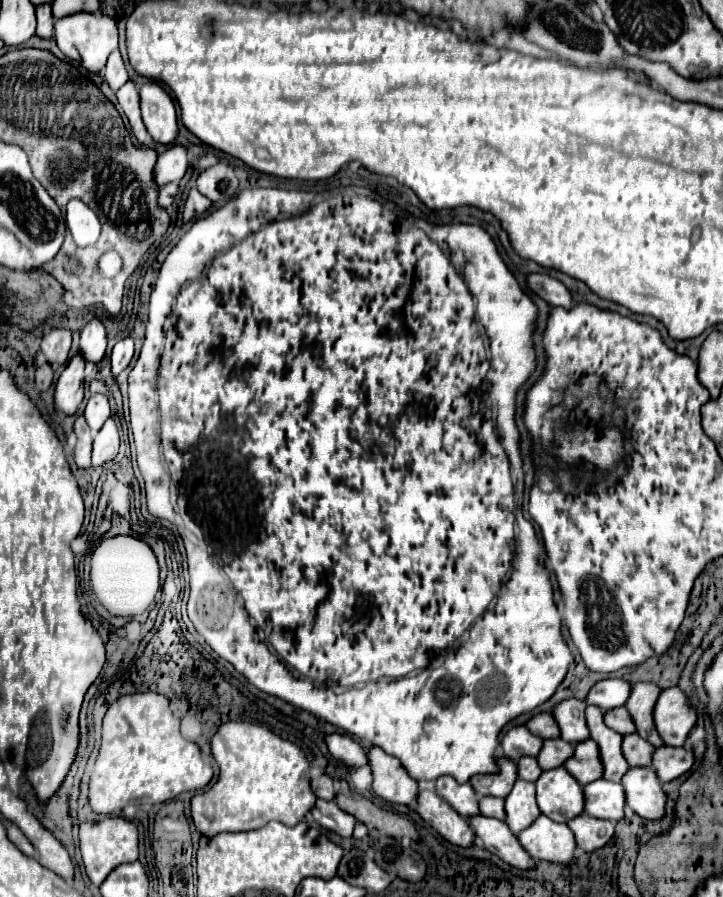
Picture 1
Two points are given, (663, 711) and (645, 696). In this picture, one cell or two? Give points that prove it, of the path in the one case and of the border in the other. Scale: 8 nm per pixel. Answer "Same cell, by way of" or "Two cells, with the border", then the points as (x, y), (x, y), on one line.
Two cells, with the border (661, 689), (660, 695), (657, 697), (656, 700), (656, 705), (653, 705), (653, 719), (656, 730), (660, 735), (661, 741), (664, 741), (664, 745)

